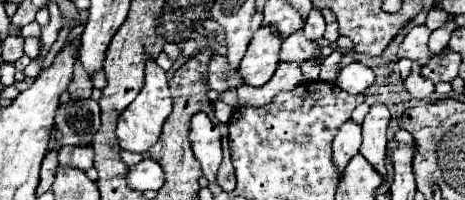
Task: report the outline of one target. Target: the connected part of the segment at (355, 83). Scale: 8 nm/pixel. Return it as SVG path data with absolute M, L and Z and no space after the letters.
M351 63L347 67L341 69L339 79L335 81L341 89L345 89L347 93L363 93L367 87L371 87L375 83L375 74L371 67L363 65L363 63Z

